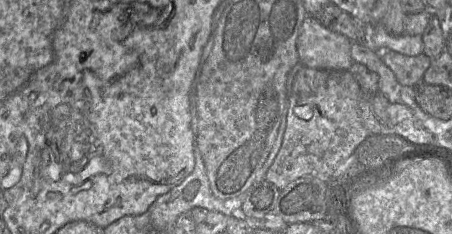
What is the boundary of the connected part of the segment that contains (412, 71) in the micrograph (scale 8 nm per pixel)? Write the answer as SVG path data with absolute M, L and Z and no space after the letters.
M392 50L382 51L381 60L392 70L400 87L414 87L423 82L424 73L432 62L423 53L407 56Z

